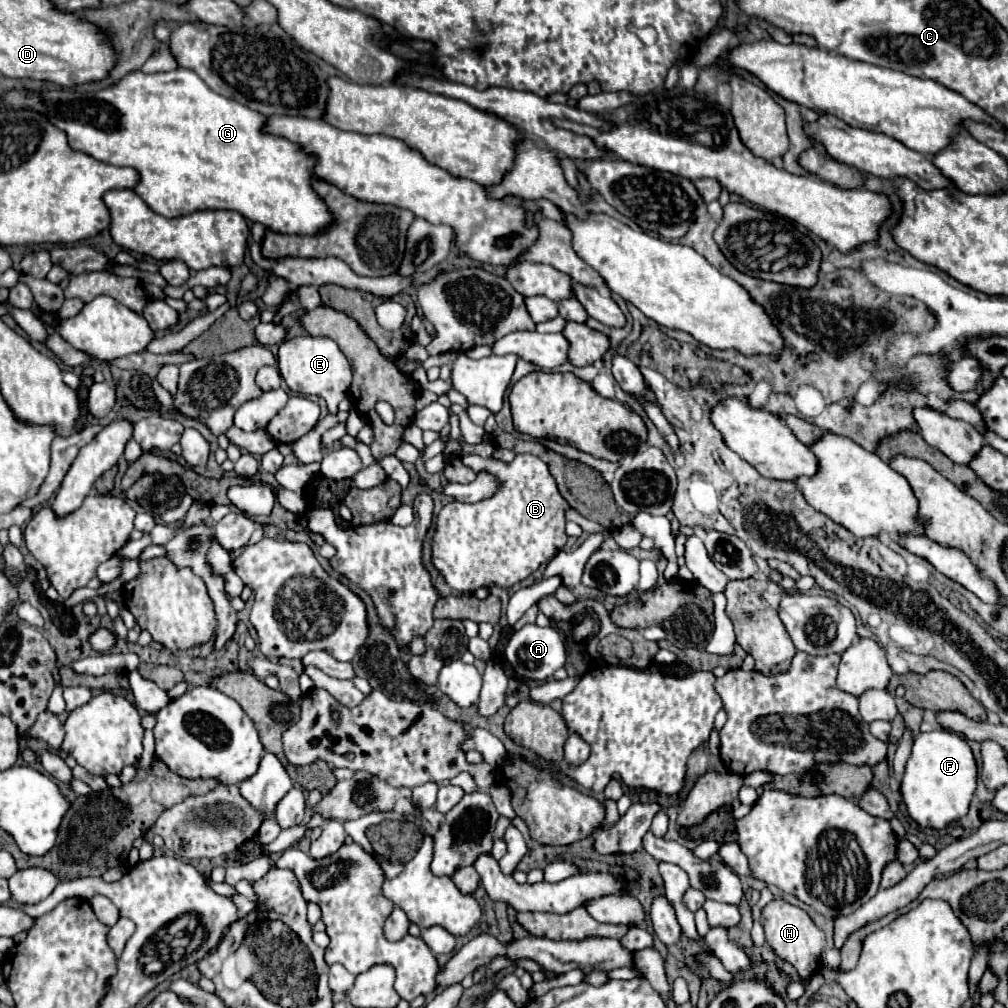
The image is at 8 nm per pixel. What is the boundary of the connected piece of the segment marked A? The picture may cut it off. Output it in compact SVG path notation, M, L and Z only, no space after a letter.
M524 625L520 631L516 631L510 637L504 655L512 665L514 673L530 681L548 681L556 669L564 667L566 661L566 649L560 633L554 627L538 627L538 625Z

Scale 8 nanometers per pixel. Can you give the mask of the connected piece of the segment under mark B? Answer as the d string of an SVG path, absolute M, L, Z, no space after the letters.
M466 455L462 463L474 473L490 473L498 481L498 491L472 505L450 501L442 507L436 517L432 563L446 577L446 583L460 593L472 593L478 587L508 589L566 545L564 527L570 505L560 495L546 463L534 455L516 455L512 463Z

